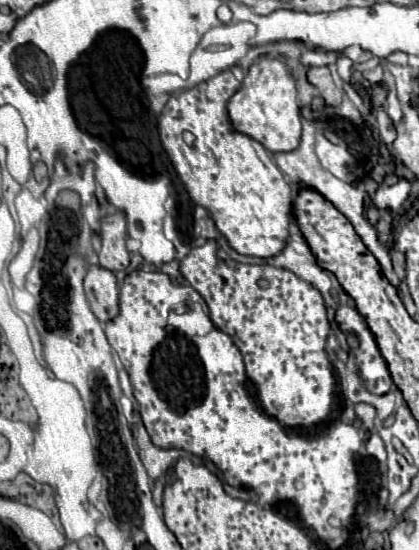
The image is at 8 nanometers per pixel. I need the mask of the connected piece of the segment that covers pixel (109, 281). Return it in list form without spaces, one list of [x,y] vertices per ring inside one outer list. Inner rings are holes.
[[[92,264],[84,278],[84,290],[94,316],[102,324],[118,316],[118,286],[114,272]]]

